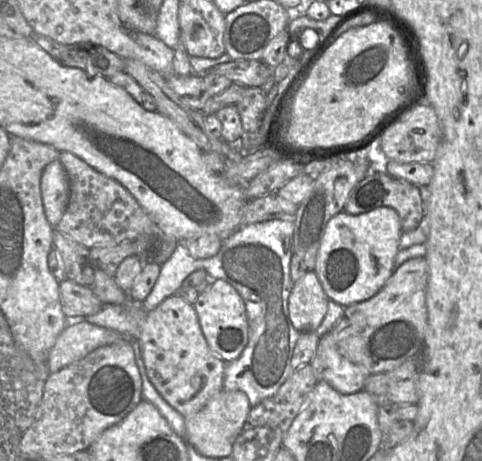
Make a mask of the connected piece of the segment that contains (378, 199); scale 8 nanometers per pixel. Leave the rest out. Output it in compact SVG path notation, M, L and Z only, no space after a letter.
M369 172L351 191L343 211L351 215L358 215L382 206L391 207L400 218L402 231L408 232L416 229L423 220L424 189L407 181L393 178L386 172Z

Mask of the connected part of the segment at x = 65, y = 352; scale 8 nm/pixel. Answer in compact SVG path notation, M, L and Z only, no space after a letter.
M86 321L66 326L48 354L50 373L74 363L98 347L125 338L120 333L90 324Z

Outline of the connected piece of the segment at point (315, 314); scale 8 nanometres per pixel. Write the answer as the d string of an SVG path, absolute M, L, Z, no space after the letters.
M307 271L292 288L288 298L289 318L300 333L314 333L322 323L329 298L315 271Z

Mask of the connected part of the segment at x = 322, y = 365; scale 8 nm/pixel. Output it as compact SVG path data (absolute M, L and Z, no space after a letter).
M332 330L319 339L310 362L317 381L325 381L342 394L352 394L364 387L367 373L344 358L338 351Z

